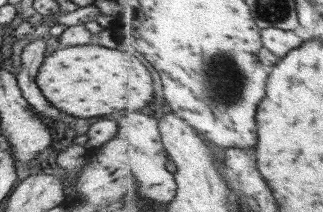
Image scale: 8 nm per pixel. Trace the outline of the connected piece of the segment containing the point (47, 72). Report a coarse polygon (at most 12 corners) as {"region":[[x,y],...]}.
{"region":[[104,46],[46,56],[36,84],[74,118],[142,110],[154,78]]}

